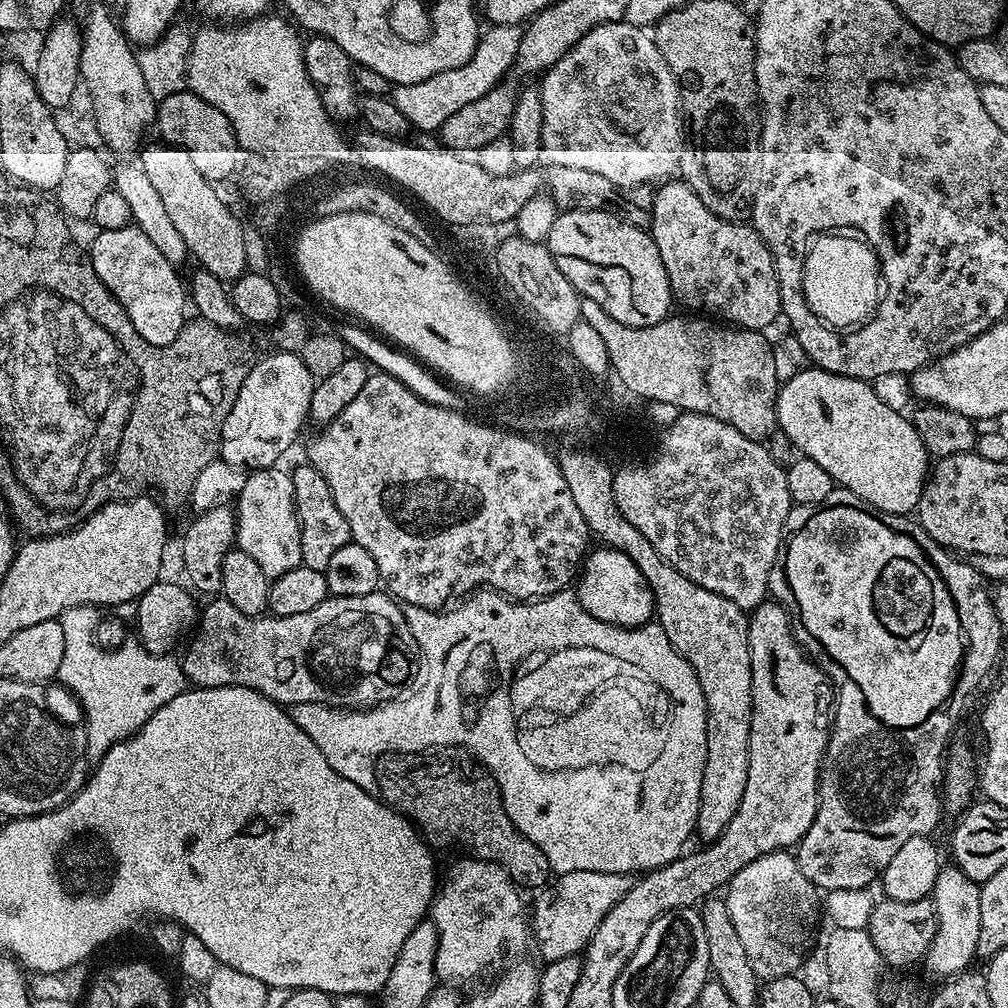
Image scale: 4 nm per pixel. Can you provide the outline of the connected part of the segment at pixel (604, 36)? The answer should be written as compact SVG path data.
M600 24L597 28L588 31L555 66L543 73L544 82L541 82L539 87L542 98L540 143L551 163L558 166L570 166L574 170L594 170L594 174L602 174L605 178L610 178L610 182L621 186L648 186L653 183L651 180L663 181L673 175L672 171L674 173L677 171L682 153L686 148L686 132L682 127L682 105L680 103L681 87L676 83L676 76L670 70L670 66L662 58L655 39L649 33L647 36L644 32L647 31L643 27L634 24Z

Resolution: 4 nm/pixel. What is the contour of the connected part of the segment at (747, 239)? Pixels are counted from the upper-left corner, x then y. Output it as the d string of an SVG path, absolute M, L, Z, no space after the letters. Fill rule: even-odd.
M680 178L661 183L655 189L650 220L651 216L650 235L658 246L658 254L662 254L662 266L666 266L666 274L670 278L672 294L677 305L685 304L689 313L707 314L725 325L738 328L768 330L776 319L781 319L776 267L770 250L764 245L764 239L758 235L751 223L718 218L718 214L711 212L706 202L702 202L702 198L694 194L692 187Z

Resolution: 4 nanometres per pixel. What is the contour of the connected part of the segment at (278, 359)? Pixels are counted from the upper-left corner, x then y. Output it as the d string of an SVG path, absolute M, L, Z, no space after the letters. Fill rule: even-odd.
M276 350L273 353L249 367L220 435L221 459L248 470L273 467L280 462L282 454L297 440L304 422L309 419L310 398L318 383L299 353L292 350Z

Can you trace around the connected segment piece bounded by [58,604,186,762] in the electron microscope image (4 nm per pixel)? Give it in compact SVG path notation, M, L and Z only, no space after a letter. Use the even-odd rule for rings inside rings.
M79 604L66 610L58 618L62 634L66 638L66 650L62 650L62 666L58 680L80 699L80 704L84 707L84 716L88 719L84 733L88 739L88 758L92 762L99 762L113 744L133 736L154 713L166 706L166 702L178 698L178 694L186 688L184 665L177 657L175 660L175 655L148 652L139 642L125 642L118 648L103 648L96 637L96 628L102 619L100 612L97 605Z

